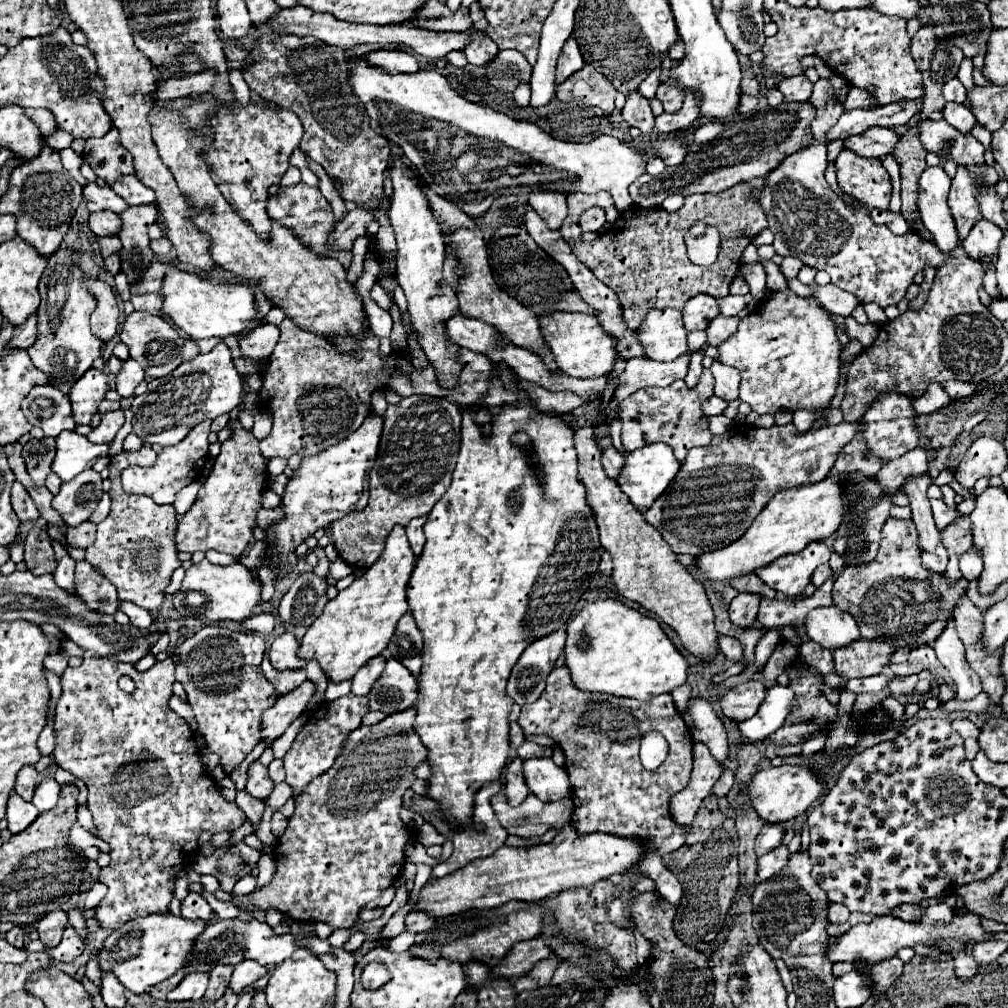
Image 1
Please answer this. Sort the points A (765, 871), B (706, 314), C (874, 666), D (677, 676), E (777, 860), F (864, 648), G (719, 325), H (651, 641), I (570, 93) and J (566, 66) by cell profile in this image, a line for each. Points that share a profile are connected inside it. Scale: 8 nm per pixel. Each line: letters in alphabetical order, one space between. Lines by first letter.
A E
B
C F
D H
G
I
J

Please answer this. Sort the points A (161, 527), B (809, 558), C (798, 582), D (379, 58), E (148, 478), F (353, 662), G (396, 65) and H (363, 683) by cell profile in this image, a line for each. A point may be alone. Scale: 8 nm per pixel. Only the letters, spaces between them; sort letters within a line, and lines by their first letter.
A
B C
D G
E
F
H

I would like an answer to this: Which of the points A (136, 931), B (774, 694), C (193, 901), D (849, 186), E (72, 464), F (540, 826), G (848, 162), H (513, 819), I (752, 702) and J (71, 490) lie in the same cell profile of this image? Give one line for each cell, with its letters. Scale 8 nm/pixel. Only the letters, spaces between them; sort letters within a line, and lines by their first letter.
A
B
C
D G
E
F H
I
J

